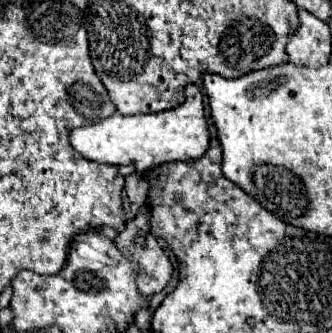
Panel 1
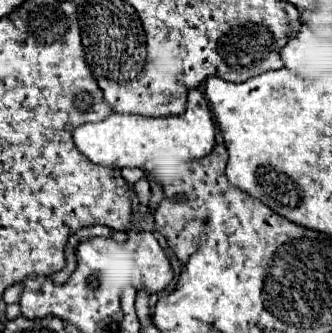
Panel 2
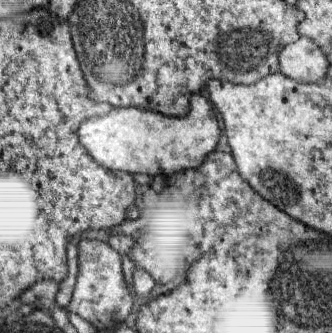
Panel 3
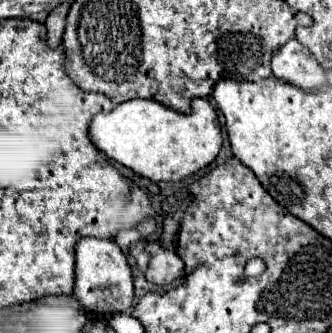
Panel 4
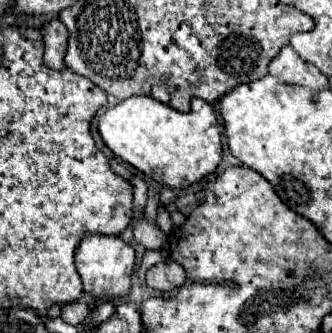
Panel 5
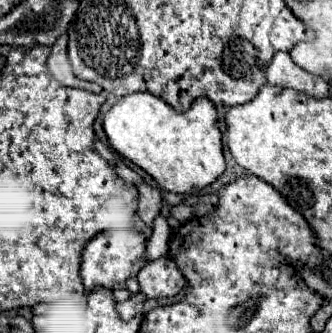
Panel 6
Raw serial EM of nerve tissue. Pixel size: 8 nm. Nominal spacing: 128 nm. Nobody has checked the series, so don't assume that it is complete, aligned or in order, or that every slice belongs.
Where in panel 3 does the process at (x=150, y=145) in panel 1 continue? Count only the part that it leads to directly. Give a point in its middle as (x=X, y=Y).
(x=132, y=140)

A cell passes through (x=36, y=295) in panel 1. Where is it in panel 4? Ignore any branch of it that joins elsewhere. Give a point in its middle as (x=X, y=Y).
(x=104, y=281)

